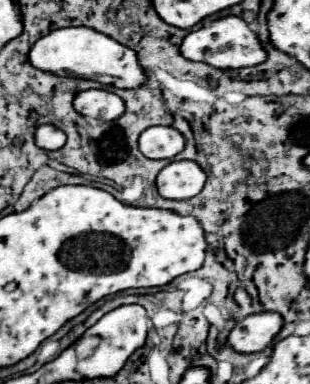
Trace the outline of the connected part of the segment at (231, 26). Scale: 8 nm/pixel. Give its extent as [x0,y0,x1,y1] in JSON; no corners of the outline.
[181,16,265,69]

